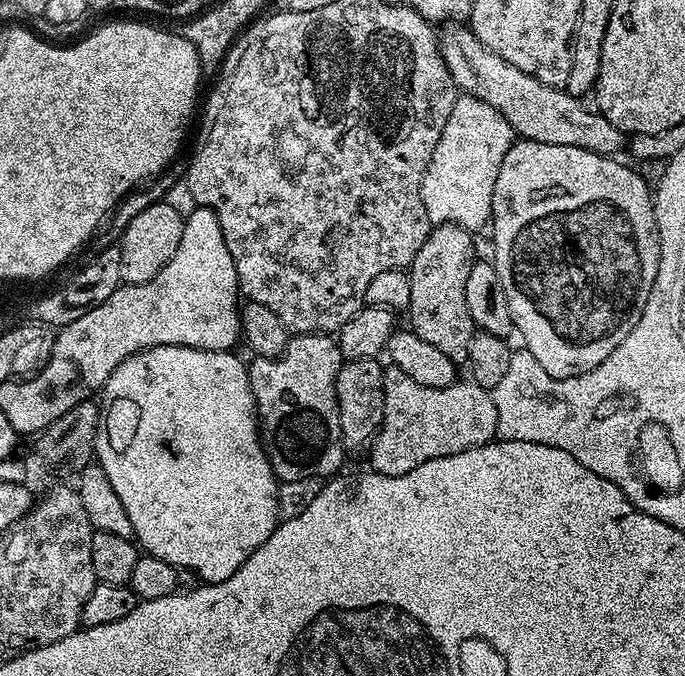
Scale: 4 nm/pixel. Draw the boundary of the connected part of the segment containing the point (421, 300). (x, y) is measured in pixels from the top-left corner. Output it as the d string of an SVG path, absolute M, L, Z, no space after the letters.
M457 224L435 225L426 242L422 242L422 250L412 259L408 272L410 302L406 312L412 315L411 331L457 362L467 361L470 338L477 331L470 310L466 310L466 278L478 256L472 236L469 229Z

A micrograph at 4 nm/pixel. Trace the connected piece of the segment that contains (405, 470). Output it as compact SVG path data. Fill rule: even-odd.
M384 368L384 421L370 449L371 471L383 476L410 474L422 462L446 458L497 439L498 410L491 391L471 382L435 388L414 382L401 368Z

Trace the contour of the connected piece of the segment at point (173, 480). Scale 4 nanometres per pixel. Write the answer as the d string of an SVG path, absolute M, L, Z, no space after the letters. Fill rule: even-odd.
M154 346L145 348L142 352L135 352L126 362L122 362L110 374L108 381L98 396L100 405L100 427L102 431L96 436L95 463L106 470L106 478L114 486L118 493L126 514L130 514L130 522L135 539L139 547L147 555L157 556L166 562L170 562L179 568L187 568L196 573L204 584L217 584L230 574L234 574L270 538L270 534L276 528L280 520L278 510L278 490L280 484L277 481L274 470L270 466L268 456L264 453L264 446L260 442L260 430L256 415L256 399L252 393L252 387L248 381L248 369L245 361L241 360L235 351L215 352L214 350L202 350L190 346Z

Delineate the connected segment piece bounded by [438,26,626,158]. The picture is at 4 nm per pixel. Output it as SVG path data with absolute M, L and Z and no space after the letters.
M448 26L445 32L439 33L440 57L446 62L450 74L454 78L457 89L465 96L473 96L498 110L506 122L510 122L513 133L517 137L534 142L546 142L550 146L578 146L582 150L590 150L594 154L619 157L620 151L625 151L626 134L614 126L607 118L600 114L589 114L581 109L580 97L572 96L563 88L555 88L522 70L518 66L510 66L496 52L492 52L472 33L468 26Z

